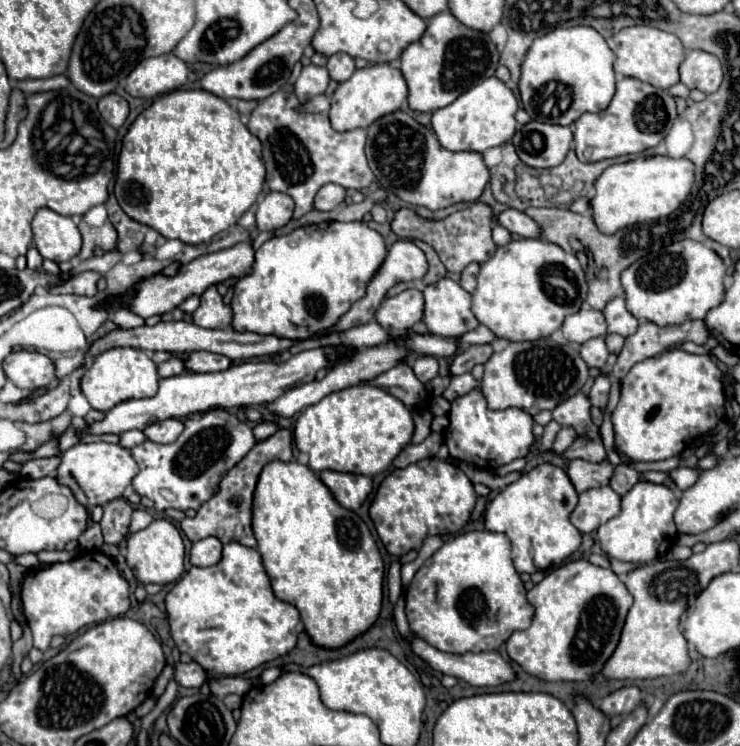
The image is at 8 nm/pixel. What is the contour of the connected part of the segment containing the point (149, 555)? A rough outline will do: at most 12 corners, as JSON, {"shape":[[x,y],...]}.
{"shape":[[170,520],[130,534],[126,564],[142,584],[184,572],[184,542]]}

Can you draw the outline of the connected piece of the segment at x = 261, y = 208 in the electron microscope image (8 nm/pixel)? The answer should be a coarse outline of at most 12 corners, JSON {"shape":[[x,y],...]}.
{"shape":[[268,192],[256,204],[258,230],[274,230],[292,218],[294,202]]}

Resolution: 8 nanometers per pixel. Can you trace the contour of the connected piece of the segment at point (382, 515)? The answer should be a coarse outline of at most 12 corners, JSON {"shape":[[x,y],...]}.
{"shape":[[426,458],[390,472],[368,514],[388,554],[458,534],[476,492]]}

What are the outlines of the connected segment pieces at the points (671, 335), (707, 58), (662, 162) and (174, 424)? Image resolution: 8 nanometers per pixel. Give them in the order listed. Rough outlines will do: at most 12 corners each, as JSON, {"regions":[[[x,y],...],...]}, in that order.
{"regions":[[[702,320],[660,328],[640,322],[626,338],[612,380],[636,362],[686,340],[704,346],[710,332]],[[702,50],[688,52],[680,82],[704,94],[722,82],[720,60]],[[640,156],[594,182],[594,224],[614,234],[668,216],[694,164]],[[182,420],[150,424],[144,434],[158,444],[170,444],[182,434]]]}

